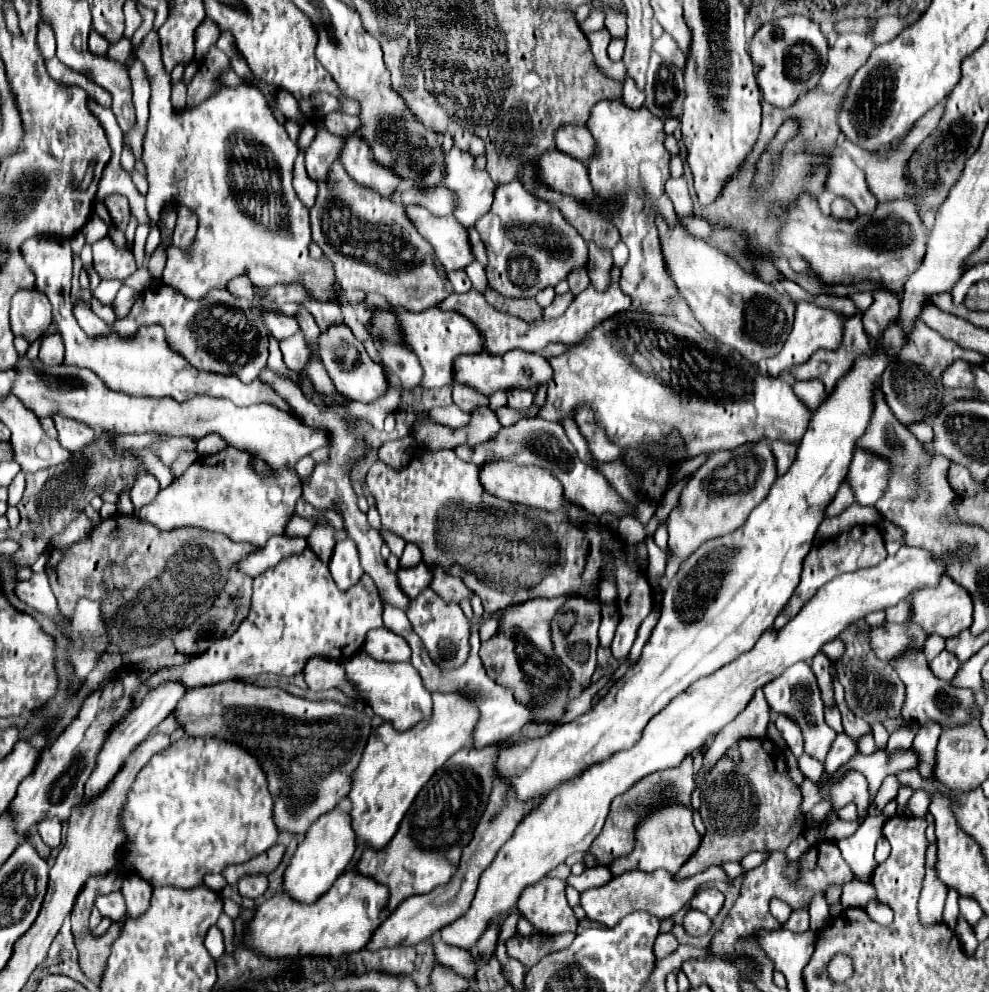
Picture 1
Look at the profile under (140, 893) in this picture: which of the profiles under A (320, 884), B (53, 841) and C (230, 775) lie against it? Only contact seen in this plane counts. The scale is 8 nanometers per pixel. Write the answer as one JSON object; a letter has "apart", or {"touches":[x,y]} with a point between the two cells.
{"A":"apart","B":"apart","C":{"touches":[142,878]}}

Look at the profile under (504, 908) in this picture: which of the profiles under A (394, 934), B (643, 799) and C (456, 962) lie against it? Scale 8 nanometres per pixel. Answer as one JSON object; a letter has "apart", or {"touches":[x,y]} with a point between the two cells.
{"A":{"touches":[483,872]},"B":{"touches":[628,789]},"C":{"touches":[453,945]}}

